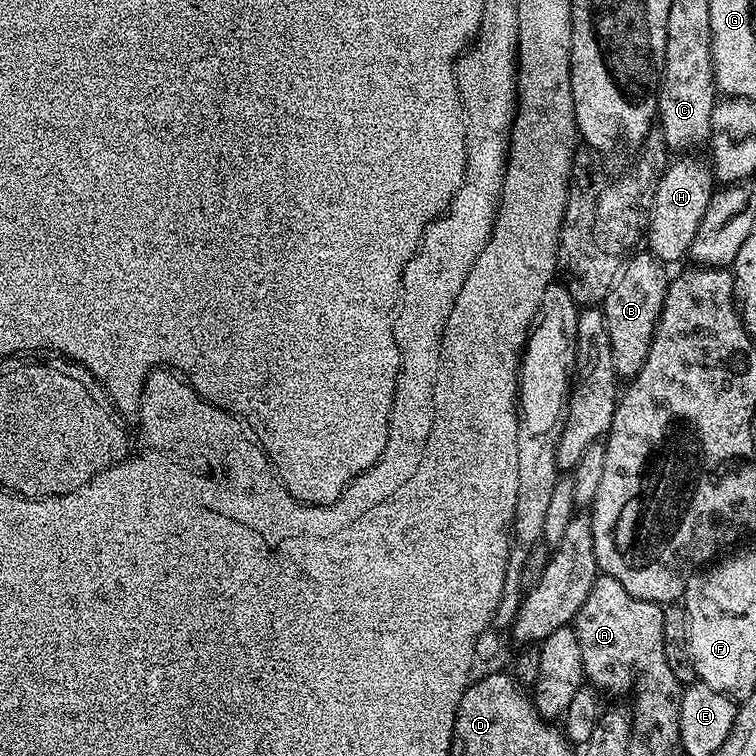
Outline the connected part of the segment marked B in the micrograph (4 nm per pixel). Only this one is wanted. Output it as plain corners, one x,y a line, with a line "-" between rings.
637,251
625,264
610,294
606,294
606,298
602,301
604,321
610,334
614,370
620,378
624,376
631,378
642,370
650,354
652,336
656,332
656,321
660,319
660,311
664,309
664,299
668,297
669,269
663,260
659,260
651,252
640,251

